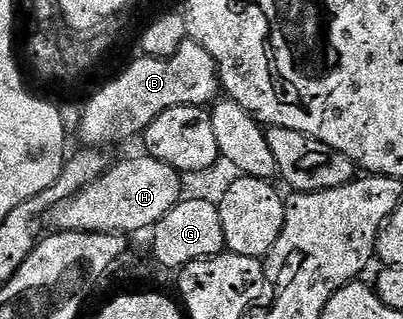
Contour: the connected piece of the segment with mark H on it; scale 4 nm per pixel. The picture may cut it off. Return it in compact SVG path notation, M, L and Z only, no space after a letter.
M139 154L139 159L126 159L111 166L92 185L73 195L67 203L53 212L58 231L104 231L107 233L131 233L153 228L168 209L183 198L183 176L172 165L156 161L151 155Z

